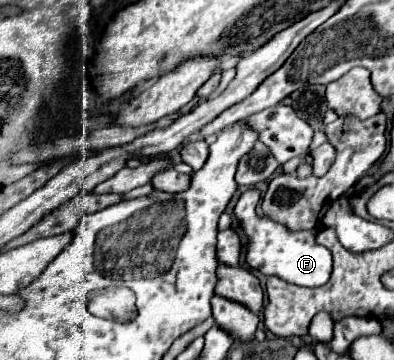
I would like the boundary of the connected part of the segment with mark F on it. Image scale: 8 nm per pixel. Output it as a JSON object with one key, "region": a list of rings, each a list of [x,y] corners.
{"region":[[[249,187],[235,205],[235,217],[247,235],[247,263],[251,269],[259,269],[263,275],[277,275],[283,281],[301,287],[321,287],[331,277],[331,253],[315,241],[315,229],[309,231],[289,231],[267,217],[257,217],[255,207],[261,199],[261,191]]]}

